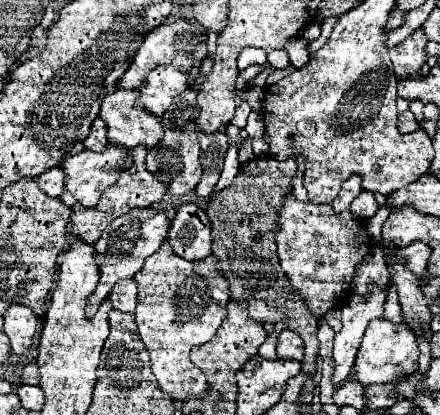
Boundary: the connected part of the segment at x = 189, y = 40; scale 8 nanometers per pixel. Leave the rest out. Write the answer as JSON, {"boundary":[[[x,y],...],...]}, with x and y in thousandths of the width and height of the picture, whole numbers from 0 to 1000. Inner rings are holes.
{"boundary":[[[405,46],[395,58],[373,55],[348,70],[341,84],[330,87],[327,104],[314,118],[314,133],[305,137],[305,152],[282,176],[273,214],[316,214],[341,171],[377,157],[395,157],[400,166],[423,176],[432,195],[441,195],[455,181],[455,157],[468,137],[473,137],[473,113],[468,113],[468,80],[459,75],[459,65],[436,60],[420,46]]]}

